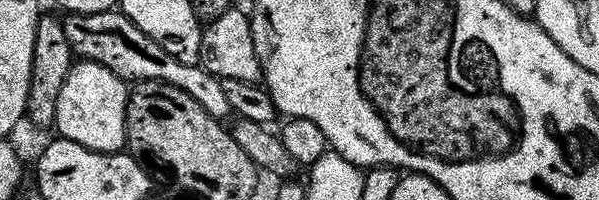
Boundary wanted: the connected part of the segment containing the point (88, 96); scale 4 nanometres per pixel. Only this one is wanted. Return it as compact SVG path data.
M77 61L68 69L66 84L62 84L62 92L58 92L55 133L59 137L74 140L74 144L82 144L103 154L123 151L126 146L124 125L128 91L125 79L110 72L110 68L97 62Z

